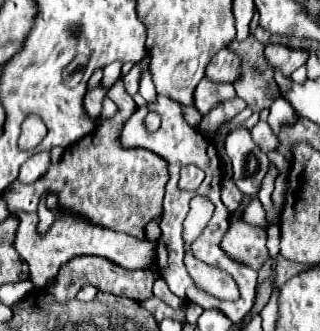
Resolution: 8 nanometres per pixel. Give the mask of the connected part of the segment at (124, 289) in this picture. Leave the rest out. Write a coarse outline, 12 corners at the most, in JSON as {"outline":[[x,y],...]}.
{"outline":[[72,259],[48,291],[70,301],[84,285],[134,301],[152,297],[154,271]]}

